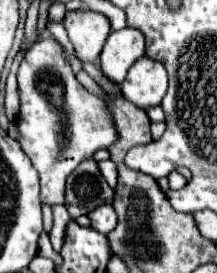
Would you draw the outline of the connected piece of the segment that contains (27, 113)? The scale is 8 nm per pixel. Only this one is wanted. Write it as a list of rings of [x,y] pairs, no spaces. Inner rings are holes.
[[[46,38],[36,42],[18,70],[20,90],[20,116],[18,132],[20,146],[32,160],[40,176],[40,198],[46,204],[64,204],[64,186],[68,174],[84,160],[92,158],[96,150],[110,148],[118,142],[120,134],[114,124],[114,116],[106,108],[106,102],[92,96],[74,76],[70,62],[66,60],[64,46]],[[52,86],[62,88],[62,104],[54,104],[50,98]]]

